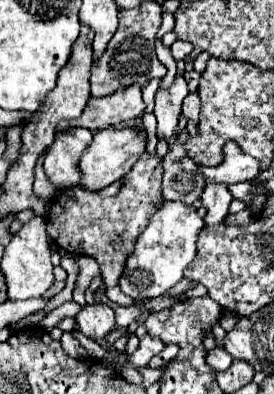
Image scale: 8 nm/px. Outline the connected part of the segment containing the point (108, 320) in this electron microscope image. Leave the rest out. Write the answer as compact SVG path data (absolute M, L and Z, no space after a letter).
M84 305L82 311L76 315L76 323L78 329L94 341L102 341L108 333L112 333L116 329L116 319L114 319L114 311L108 305Z

